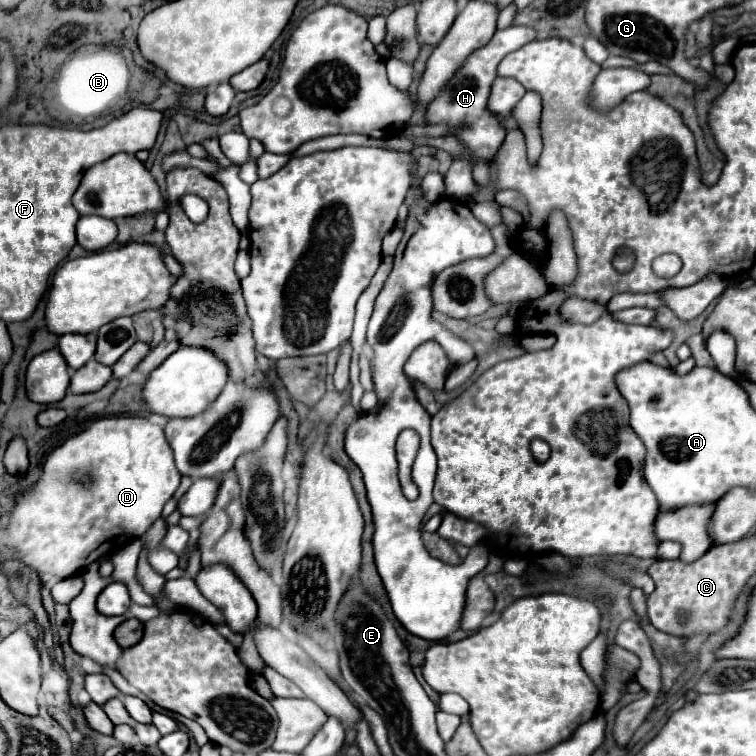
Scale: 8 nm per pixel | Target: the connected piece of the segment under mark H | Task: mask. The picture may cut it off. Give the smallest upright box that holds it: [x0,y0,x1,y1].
[426,26,536,162]

